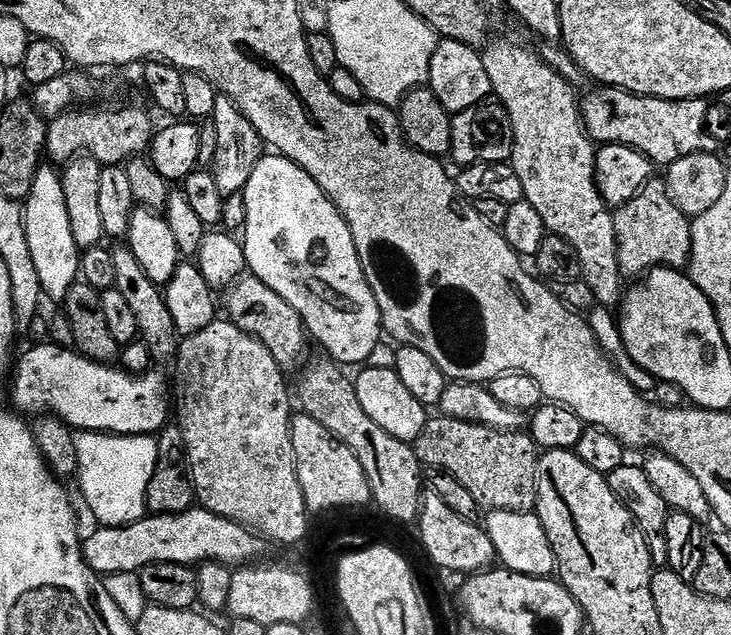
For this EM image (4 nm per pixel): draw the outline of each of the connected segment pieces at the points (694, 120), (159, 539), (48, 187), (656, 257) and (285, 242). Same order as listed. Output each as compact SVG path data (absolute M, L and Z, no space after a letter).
M597 87L597 92L592 92L588 97L583 97L580 104L580 114L584 118L584 129L588 137L597 145L621 144L630 146L647 156L656 166L667 166L678 162L678 158L689 156L695 152L706 152L713 147L704 123L708 120L707 99L699 100L663 100L653 96L639 96L633 92L625 92L622 88Z
M193 506L177 516L148 514L143 520L133 524L124 524L121 528L100 526L97 529L97 532L89 540L87 537L83 541L82 547L86 562L94 571L100 573L101 577L116 575L119 572L139 573L140 569L158 562L174 562L189 566L199 566L205 562L229 566L248 566L261 559L259 556L263 554L264 547L266 547L265 541L255 532L250 531L249 528L243 528L241 524L235 524L226 518L216 516L202 506Z
M41 166L38 174L34 174L34 186L30 186L30 194L27 200L23 201L22 207L26 243L30 246L31 259L34 261L35 272L41 282L43 295L48 300L50 298L63 302L81 279L82 250L78 242L74 242L70 213L66 210L66 194L62 194L62 175L55 167Z
M663 179L648 181L630 202L612 213L618 240L618 266L625 277L640 278L654 268L683 269L692 259L692 220L678 210Z
M264 154L250 174L250 182L244 187L245 224L242 229L242 243L248 272L257 276L278 298L286 298L302 318L304 327L311 339L325 348L327 355L337 365L363 365L373 353L374 348L382 343L382 325L380 307L366 282L350 226L344 221L344 215L334 206L334 202L294 162L279 154Z

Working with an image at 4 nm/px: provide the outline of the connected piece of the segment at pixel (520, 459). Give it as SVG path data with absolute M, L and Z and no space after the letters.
M436 414L415 440L414 447L425 469L432 468L458 478L482 510L531 512L535 509L536 471L541 453L527 431L504 431Z

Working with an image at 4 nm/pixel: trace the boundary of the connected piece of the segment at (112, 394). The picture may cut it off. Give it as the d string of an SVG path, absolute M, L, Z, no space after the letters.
M40 344L21 358L20 365L18 360L12 400L21 413L51 414L73 430L110 432L114 436L150 436L169 423L170 384L156 370L136 375L119 366L88 360L68 348Z

